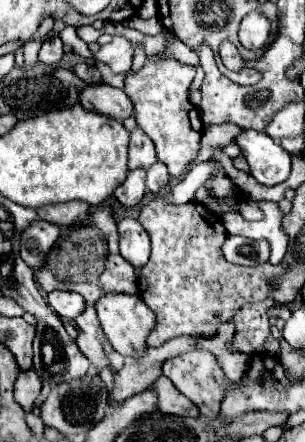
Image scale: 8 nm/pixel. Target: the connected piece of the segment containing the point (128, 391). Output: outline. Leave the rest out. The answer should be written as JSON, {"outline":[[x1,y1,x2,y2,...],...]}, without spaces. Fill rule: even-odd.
{"outline":[[176,336,158,348,148,348,142,358,126,358,124,368,114,374,114,386,108,392,110,402,124,402,126,398,140,394,162,376,162,364,174,356,196,350,196,342,206,336]]}

